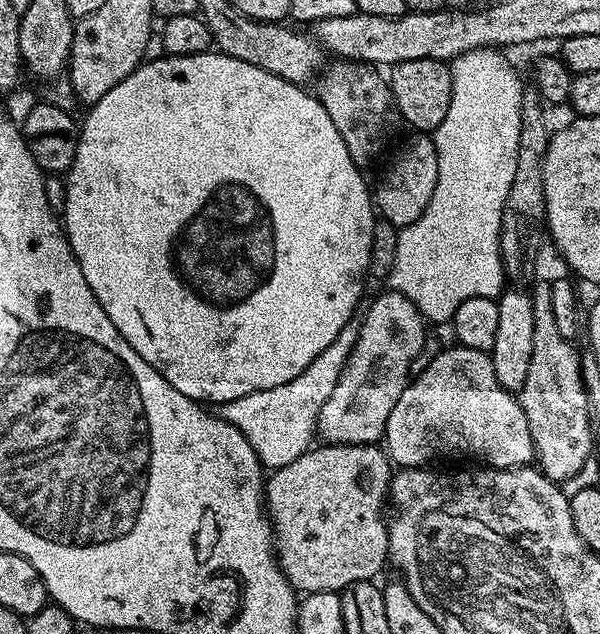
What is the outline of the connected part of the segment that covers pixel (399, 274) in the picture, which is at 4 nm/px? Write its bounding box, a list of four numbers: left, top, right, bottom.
[385,47,525,322]

